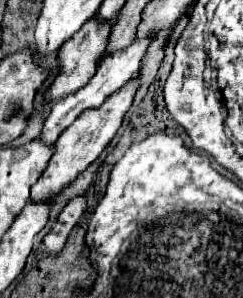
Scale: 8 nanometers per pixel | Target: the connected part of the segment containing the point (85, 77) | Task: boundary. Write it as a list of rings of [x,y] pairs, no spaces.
[[[97,17],[89,19],[75,35],[73,39],[65,41],[65,45],[61,47],[59,51],[59,65],[61,65],[61,71],[59,75],[55,77],[53,85],[49,87],[47,91],[47,101],[53,101],[53,99],[63,99],[67,95],[71,95],[75,89],[79,89],[81,85],[87,85],[87,81],[95,75],[97,67],[99,67],[99,61],[101,57],[105,55],[105,49],[107,49],[107,43],[109,43],[109,35],[111,35],[111,21],[97,21]]]

